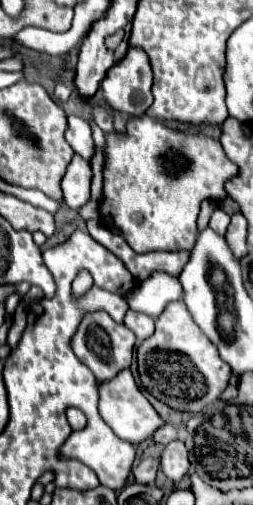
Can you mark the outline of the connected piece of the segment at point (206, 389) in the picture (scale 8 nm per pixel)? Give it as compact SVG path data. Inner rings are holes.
M182 301L170 303L156 319L156 331L138 347L138 371L142 385L160 401L178 411L200 413L228 387L232 369L216 353L216 345L200 333Z

